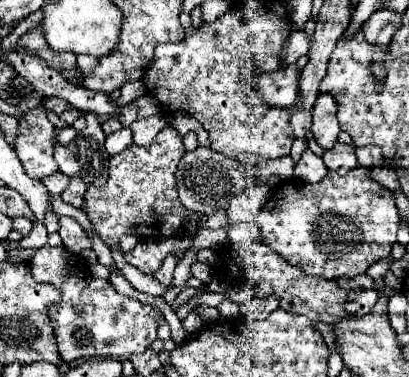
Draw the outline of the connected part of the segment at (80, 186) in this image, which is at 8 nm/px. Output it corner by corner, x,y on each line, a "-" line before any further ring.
71,177
69,187
61,193
61,199
63,199
65,203
69,203
69,205
73,205
73,207
79,209
79,207
85,203
85,199
83,199
85,191
87,191
87,185
85,185
79,177

